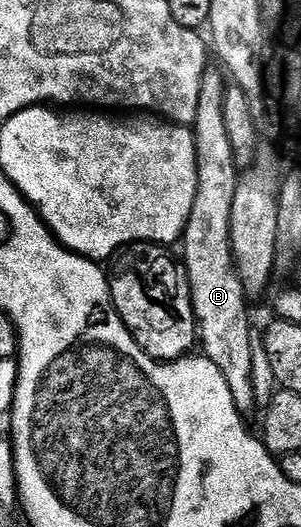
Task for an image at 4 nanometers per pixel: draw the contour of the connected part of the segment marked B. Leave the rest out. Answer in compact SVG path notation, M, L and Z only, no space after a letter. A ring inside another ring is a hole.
M208 69L203 74L203 88L193 124L197 149L197 197L193 201L193 213L189 213L187 230L183 232L181 240L182 262L185 264L187 283L191 287L191 304L195 310L197 339L202 354L213 361L213 365L221 369L225 381L229 381L229 393L233 393L239 414L250 417L257 409L253 346L250 344L253 322L247 316L249 297L243 292L241 277L235 271L235 257L231 252L233 197L237 193L241 169L235 163L229 129L225 125L228 84L223 83L224 76L220 75L215 69Z

